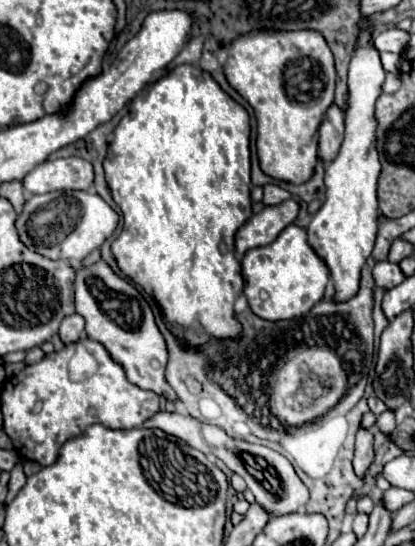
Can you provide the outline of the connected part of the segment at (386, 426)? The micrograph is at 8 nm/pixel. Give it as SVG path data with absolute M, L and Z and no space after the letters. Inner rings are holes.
M383 411L383 413L377 417L375 427L377 427L377 431L381 431L383 435L391 437L393 431L395 431L395 413L393 413L393 411Z

